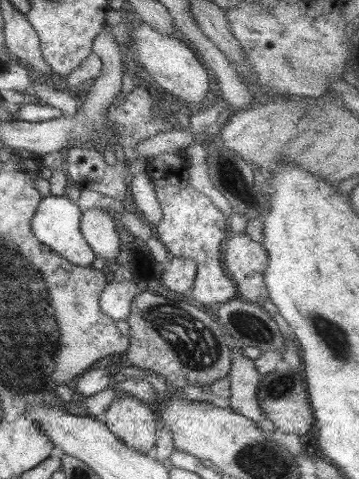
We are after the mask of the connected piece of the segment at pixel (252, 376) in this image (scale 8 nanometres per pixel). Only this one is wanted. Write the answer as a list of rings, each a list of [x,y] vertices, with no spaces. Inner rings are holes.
[[[232,340],[230,344],[231,370],[227,375],[230,378],[229,409],[235,414],[252,419],[259,428],[269,432],[270,428],[264,427],[265,416],[255,398],[261,376],[255,370],[253,360],[245,358],[242,349],[233,345]]]

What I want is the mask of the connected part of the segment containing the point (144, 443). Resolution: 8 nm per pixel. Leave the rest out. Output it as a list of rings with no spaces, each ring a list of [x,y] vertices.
[[[115,398],[100,419],[117,440],[135,452],[147,454],[156,442],[158,419],[145,402]]]

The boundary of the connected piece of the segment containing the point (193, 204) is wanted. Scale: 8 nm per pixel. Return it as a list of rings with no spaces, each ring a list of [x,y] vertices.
[[[181,151],[157,154],[145,158],[144,172],[149,175],[161,209],[161,220],[154,226],[155,237],[166,248],[169,256],[190,258],[196,264],[192,282],[192,300],[201,302],[205,308],[215,302],[225,302],[234,298],[236,288],[231,278],[223,274],[219,262],[219,246],[225,238],[228,219],[219,211],[209,197],[199,193],[187,183],[187,163]]]

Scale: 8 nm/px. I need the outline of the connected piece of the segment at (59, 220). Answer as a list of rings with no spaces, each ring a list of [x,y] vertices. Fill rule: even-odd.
[[[50,194],[39,201],[30,220],[30,231],[44,247],[62,256],[71,264],[83,267],[90,266],[96,256],[80,233],[81,215],[82,212],[78,209],[76,203],[69,201],[65,195],[53,196]]]

